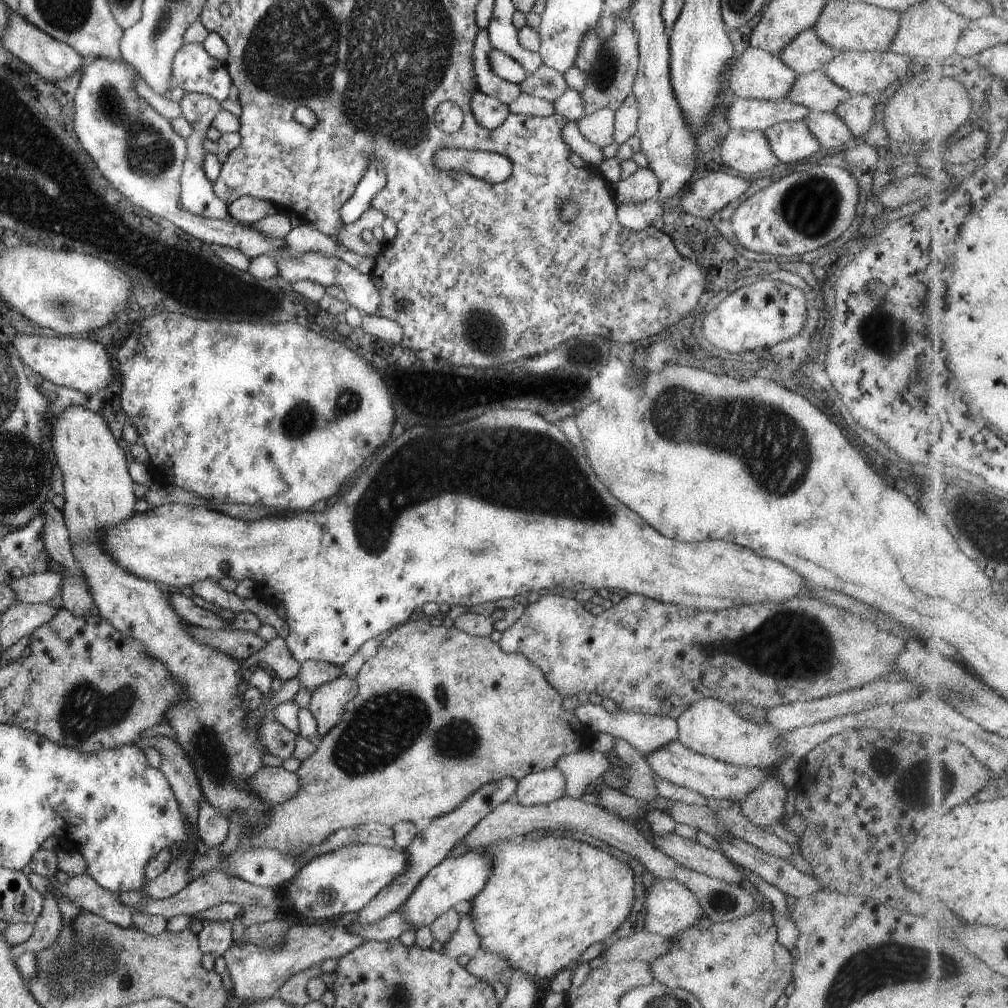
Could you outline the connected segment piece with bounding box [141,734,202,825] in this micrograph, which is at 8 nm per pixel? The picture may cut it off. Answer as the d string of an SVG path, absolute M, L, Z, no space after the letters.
M160 734L152 738L143 738L143 741L144 744L141 746L153 748L161 756L158 770L165 776L169 787L173 790L186 823L195 825L202 795L188 757L179 745Z

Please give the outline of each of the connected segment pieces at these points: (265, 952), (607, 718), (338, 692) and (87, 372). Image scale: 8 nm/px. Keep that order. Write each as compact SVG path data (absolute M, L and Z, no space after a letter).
M316 922L309 926L293 925L286 931L282 946L276 950L257 947L256 944L243 940L241 946L234 942L223 952L226 966L230 973L233 989L230 991L243 1007L257 1005L277 995L278 989L289 976L303 971L315 964L319 965L328 958L342 958L367 940L360 935L348 933L343 927L329 927L325 922Z
M589 701L577 704L573 712L577 720L589 728L590 736L601 732L612 737L621 738L643 756L650 756L666 743L675 741L678 736L676 720L670 717L661 717L659 714L639 715L638 713L629 713L619 708L615 712L607 712L600 705L594 706Z
M341 672L334 680L317 686L311 691L307 709L317 724L315 741L323 737L339 721L345 704L355 697L357 684Z
M12 334L6 342L13 346L17 358L25 363L32 373L39 374L57 386L65 386L83 394L93 394L105 388L113 376L109 356L99 342L81 336L59 336L57 334Z

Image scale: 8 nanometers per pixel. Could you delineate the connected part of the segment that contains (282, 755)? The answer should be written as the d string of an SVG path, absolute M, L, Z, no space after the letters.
M263 721L258 726L258 738L266 752L279 757L282 761L293 755L294 745L298 735L286 730L276 721Z

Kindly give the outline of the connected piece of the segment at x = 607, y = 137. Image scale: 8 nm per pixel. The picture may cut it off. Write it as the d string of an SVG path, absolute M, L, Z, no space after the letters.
M599 108L593 114L583 115L575 123L579 134L597 148L602 149L613 142L615 114L609 108Z

